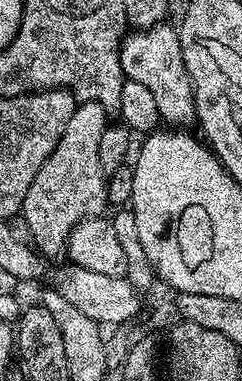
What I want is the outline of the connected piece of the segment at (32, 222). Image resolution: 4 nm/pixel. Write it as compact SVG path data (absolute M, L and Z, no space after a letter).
M79 102L72 113L72 121L68 121L68 129L64 129L64 137L60 137L56 149L52 149L48 161L40 165L36 181L32 181L32 186L28 188L20 219L26 222L31 235L29 238L43 256L61 256L74 226L81 219L101 216L105 212L102 210L107 210L108 175L100 165L100 137L104 137L107 129L106 119L108 112L100 104Z

